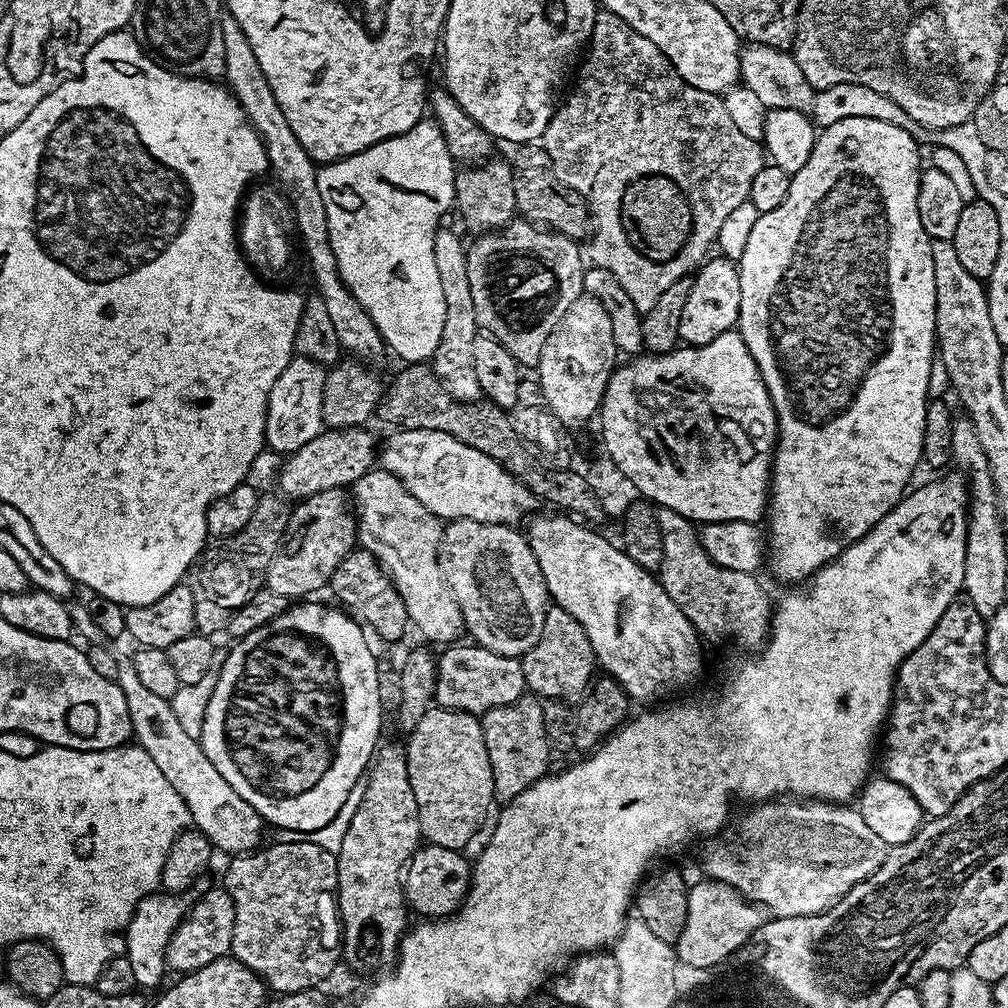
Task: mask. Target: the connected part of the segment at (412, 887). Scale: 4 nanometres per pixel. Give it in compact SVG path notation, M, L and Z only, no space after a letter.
M421 843L404 869L404 898L413 913L420 918L447 918L459 910L472 882L472 864L463 851Z

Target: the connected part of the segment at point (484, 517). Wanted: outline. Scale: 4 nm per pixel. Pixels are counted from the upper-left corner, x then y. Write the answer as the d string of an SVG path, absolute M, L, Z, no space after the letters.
M402 428L391 434L384 448L382 444L379 449L379 467L398 477L406 490L441 521L473 520L516 526L533 511L532 507L537 507L532 491L482 450L474 450L474 446L466 446L466 442L458 442L438 430Z

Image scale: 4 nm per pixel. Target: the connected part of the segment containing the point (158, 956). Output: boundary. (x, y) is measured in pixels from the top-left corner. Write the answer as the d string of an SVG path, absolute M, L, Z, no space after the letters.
M155 892L140 900L135 908L131 922L125 928L124 946L125 956L133 967L135 982L139 989L150 990L163 985L164 972L166 973L168 968L164 951L168 948L169 938L174 930L191 908L192 900L187 896L185 893Z

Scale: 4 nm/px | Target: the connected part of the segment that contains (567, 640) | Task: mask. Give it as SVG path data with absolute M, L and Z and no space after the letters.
M550 606L546 610L546 622L542 622L542 634L534 646L522 657L524 687L529 693L544 700L576 702L587 693L597 671L596 655L586 638L586 630L566 610Z

